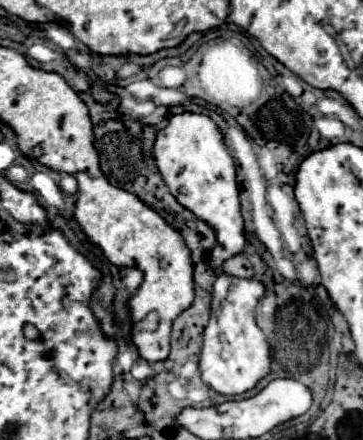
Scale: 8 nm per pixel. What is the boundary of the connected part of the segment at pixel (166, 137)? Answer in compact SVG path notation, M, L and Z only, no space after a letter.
M182 112L168 120L168 126L156 134L153 145L156 166L172 192L172 196L200 220L214 228L218 246L212 252L212 266L220 266L224 260L244 250L244 220L240 214L236 166L228 154L218 124L206 114Z

